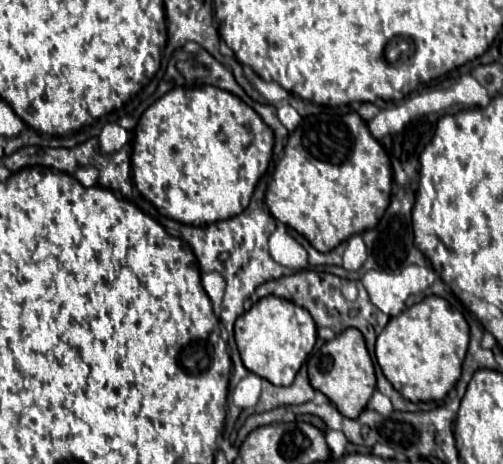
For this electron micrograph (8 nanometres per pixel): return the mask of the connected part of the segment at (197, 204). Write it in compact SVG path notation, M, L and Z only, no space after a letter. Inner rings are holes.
M216 86L174 88L142 114L134 130L134 148L130 158L132 180L140 194L150 200L162 216L190 226L206 226L234 218L248 208L254 186L270 164L272 146L272 130L250 106L230 92Z

